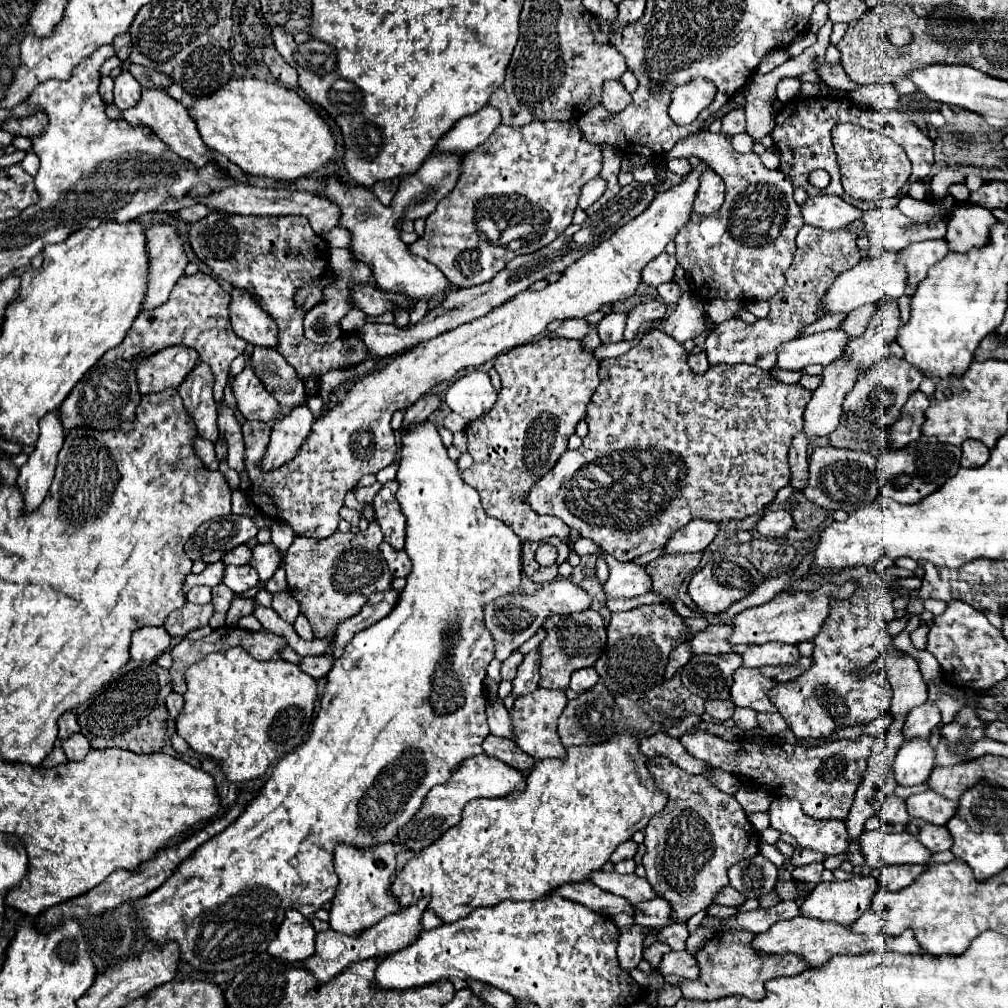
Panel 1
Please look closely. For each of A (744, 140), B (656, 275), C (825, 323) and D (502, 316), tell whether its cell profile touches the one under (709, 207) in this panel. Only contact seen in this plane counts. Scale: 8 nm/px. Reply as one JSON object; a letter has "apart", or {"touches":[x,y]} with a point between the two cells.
{"A":"apart","B":"apart","C":"apart","D":{"touches":[698,189]}}

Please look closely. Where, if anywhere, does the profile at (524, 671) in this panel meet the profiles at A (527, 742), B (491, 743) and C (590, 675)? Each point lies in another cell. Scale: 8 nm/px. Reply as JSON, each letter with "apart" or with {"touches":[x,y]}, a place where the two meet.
{"A":{"touches":[527,694]},"B":"apart","C":"apart"}

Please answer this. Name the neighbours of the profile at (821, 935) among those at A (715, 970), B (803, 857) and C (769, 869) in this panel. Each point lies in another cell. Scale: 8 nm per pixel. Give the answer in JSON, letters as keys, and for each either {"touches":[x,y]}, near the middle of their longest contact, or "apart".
{"A":{"touches":[780,952]},"B":"apart","C":"apart"}

